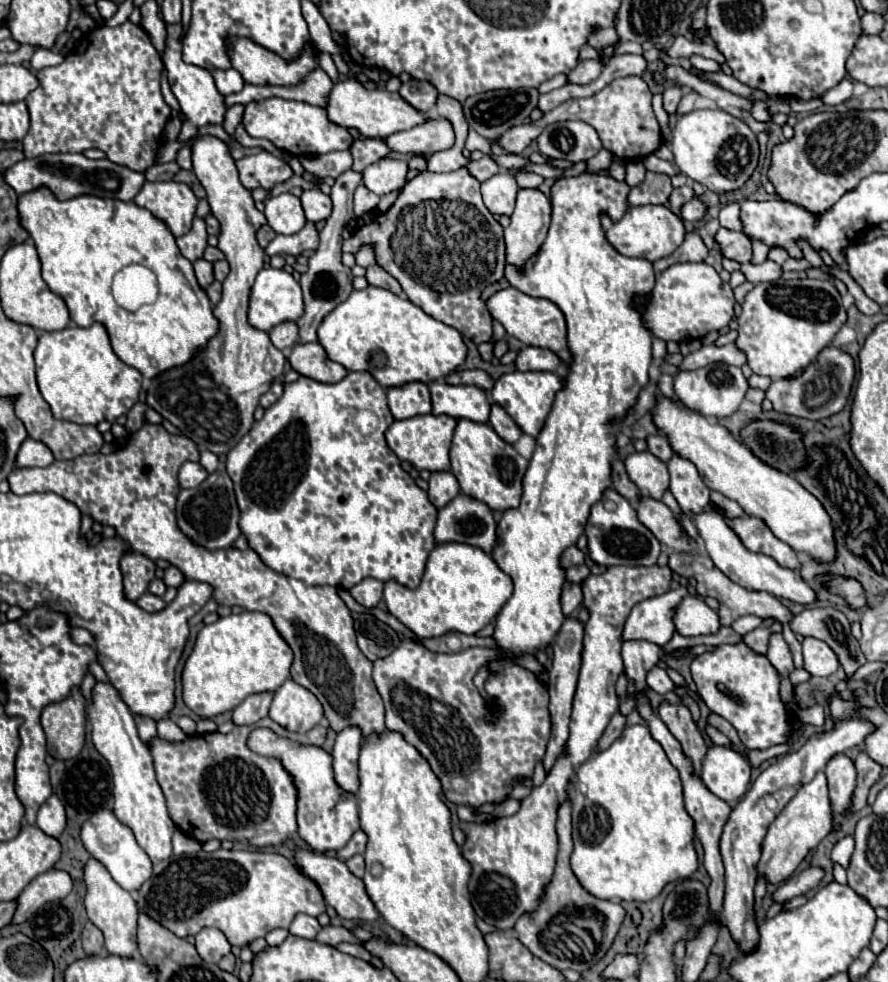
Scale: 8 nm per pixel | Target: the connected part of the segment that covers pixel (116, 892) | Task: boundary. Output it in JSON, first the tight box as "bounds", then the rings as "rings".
{"bounds":[84,859,138,957],"rings":[[[90,859],[84,871],[84,881],[88,885],[88,893],[84,899],[88,919],[102,931],[104,935],[104,947],[108,955],[118,955],[118,957],[136,957],[138,955],[138,943],[136,943],[136,921],[138,921],[138,907],[132,895],[122,889],[112,875],[106,871],[106,867]]]}

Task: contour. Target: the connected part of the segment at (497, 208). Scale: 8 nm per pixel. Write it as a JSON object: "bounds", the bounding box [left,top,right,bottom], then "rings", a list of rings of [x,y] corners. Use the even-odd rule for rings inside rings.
{"bounds":[482,171,516,215],"rings":[[[500,171],[482,183],[486,207],[498,215],[512,215],[516,203],[516,179],[510,171]]]}

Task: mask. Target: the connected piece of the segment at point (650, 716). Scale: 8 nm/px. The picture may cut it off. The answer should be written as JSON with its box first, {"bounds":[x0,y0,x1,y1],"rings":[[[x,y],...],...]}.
{"bounds":[638,693,730,913],"rings":[[[640,693],[638,695],[638,711],[640,715],[644,717],[644,721],[648,723],[650,727],[650,733],[652,737],[664,747],[670,763],[678,769],[680,773],[680,779],[682,779],[682,787],[684,787],[684,805],[686,805],[686,811],[690,813],[690,817],[694,819],[694,827],[696,827],[696,835],[700,837],[702,841],[702,847],[704,847],[704,867],[712,879],[710,887],[708,887],[708,895],[710,895],[710,909],[714,913],[720,913],[722,911],[722,901],[724,901],[724,865],[722,865],[722,857],[720,857],[720,849],[718,849],[718,843],[720,843],[720,835],[722,835],[722,829],[724,829],[724,823],[728,821],[728,815],[730,815],[730,805],[724,803],[722,799],[718,799],[716,795],[712,795],[708,791],[708,787],[702,783],[702,779],[698,777],[698,773],[694,771],[692,767],[692,761],[688,759],[688,755],[682,751],[680,747],[680,741],[668,731],[668,727],[660,721],[660,717],[656,717],[654,709],[650,707],[650,703],[644,699],[644,695]]]}

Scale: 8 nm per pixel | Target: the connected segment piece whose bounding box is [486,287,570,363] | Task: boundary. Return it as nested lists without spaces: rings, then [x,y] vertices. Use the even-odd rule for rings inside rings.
[[[506,287],[496,291],[488,301],[486,307],[490,311],[490,315],[504,325],[506,333],[520,339],[524,345],[532,345],[532,347],[544,347],[554,351],[564,363],[568,363],[568,345],[566,345],[566,321],[562,311],[548,299],[542,297],[532,297],[526,295],[514,287]]]

